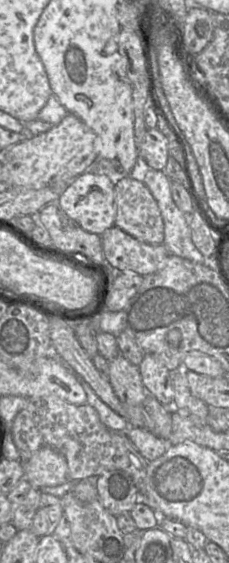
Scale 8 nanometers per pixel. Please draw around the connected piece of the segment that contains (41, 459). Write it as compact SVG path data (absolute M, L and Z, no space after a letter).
M43 447L22 463L25 479L36 488L59 486L68 482L68 465L58 451Z

